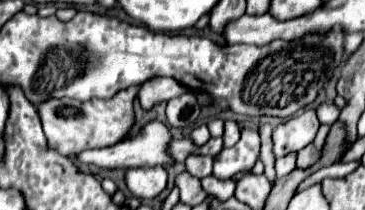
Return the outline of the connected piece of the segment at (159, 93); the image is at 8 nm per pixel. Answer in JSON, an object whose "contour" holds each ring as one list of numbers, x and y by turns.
{"contour":[[155,77,153,81,145,81,139,91,139,103,145,111,149,111,159,101,169,101,173,97,179,97,179,93,195,93,187,89,185,85,177,83,171,77]]}

